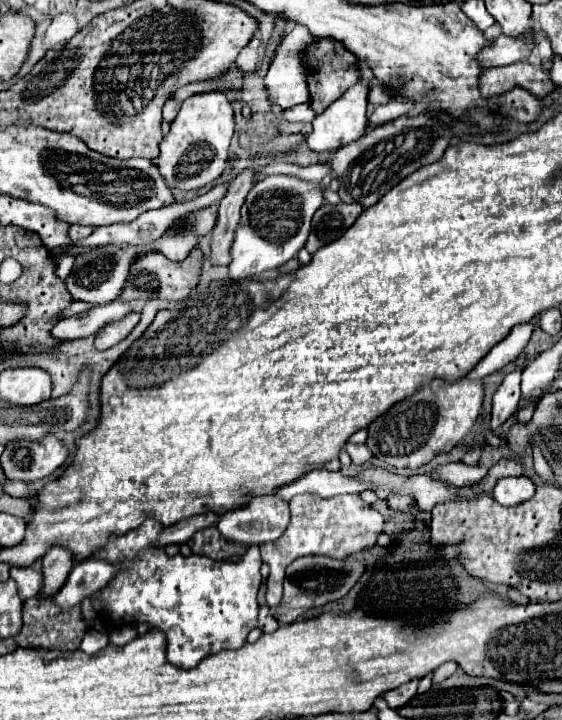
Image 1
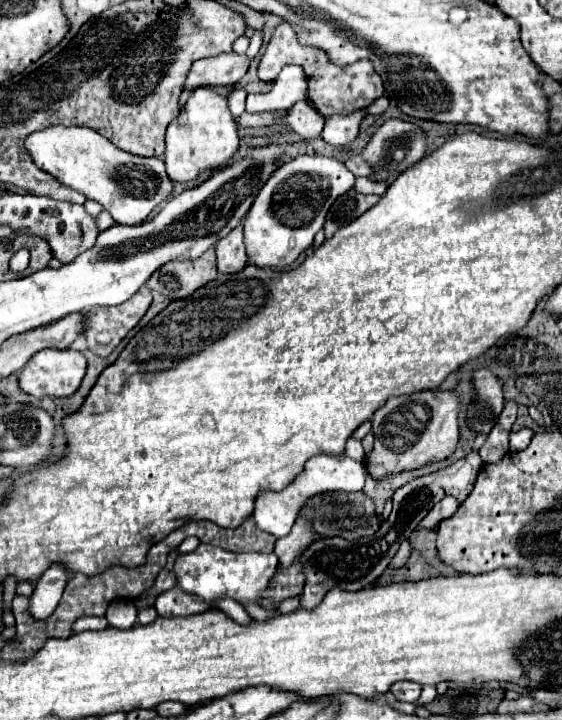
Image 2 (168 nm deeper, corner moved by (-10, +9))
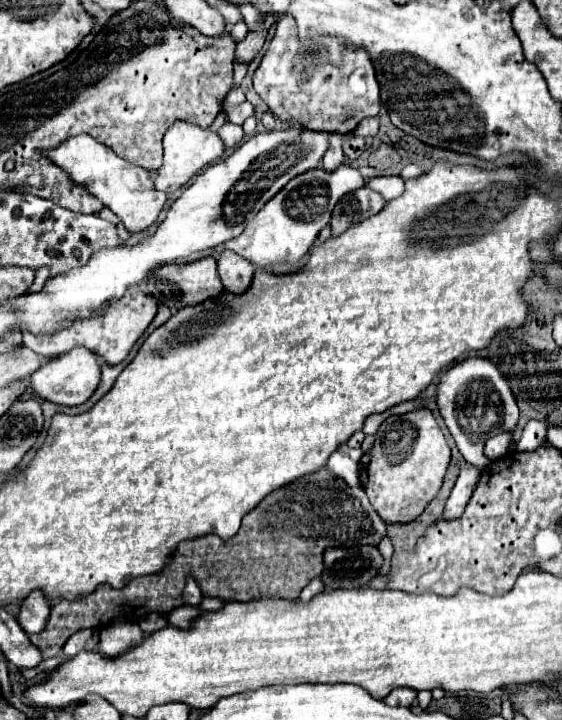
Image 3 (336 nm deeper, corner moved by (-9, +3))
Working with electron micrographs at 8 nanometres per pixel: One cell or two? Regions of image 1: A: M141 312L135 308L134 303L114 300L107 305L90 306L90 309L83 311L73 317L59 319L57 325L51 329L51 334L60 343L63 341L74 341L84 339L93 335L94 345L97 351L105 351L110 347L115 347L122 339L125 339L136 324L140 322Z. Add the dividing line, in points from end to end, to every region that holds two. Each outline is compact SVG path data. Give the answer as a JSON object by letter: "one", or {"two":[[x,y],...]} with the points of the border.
{"A":{"two":[[135,308],[123,317],[108,322],[94,336]]}}

